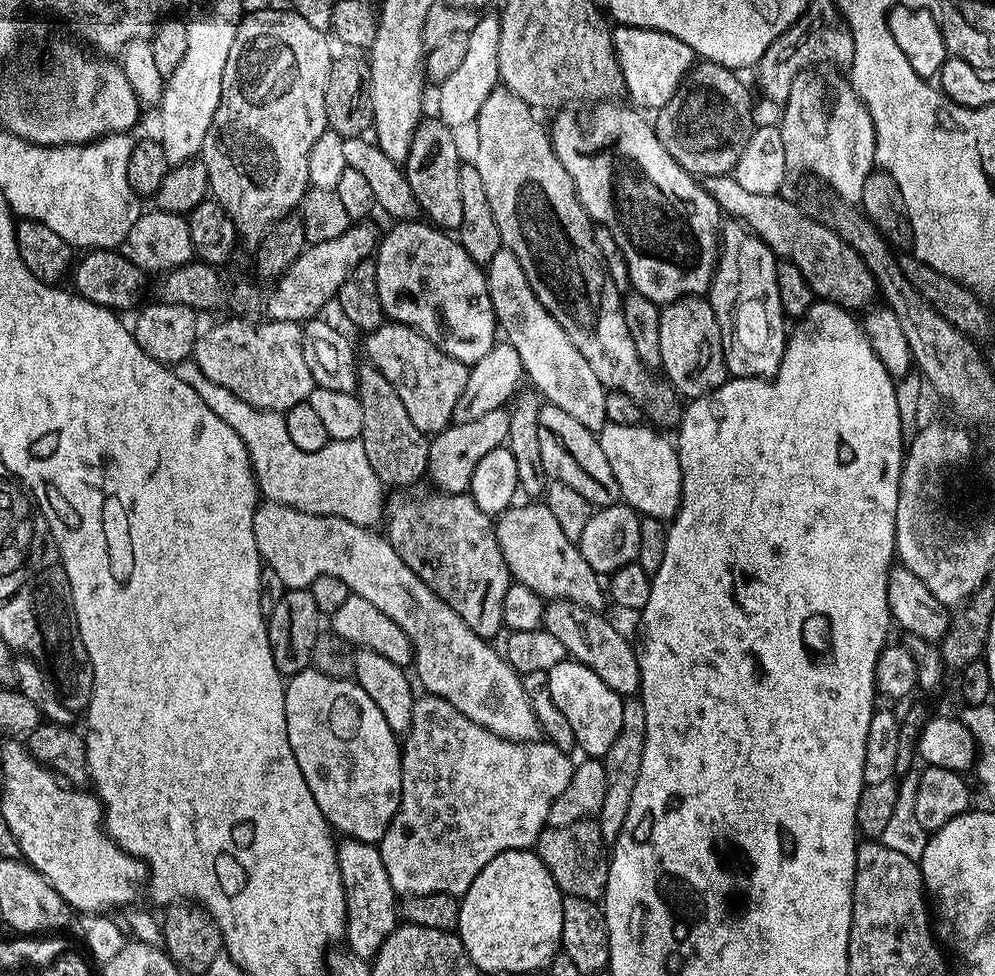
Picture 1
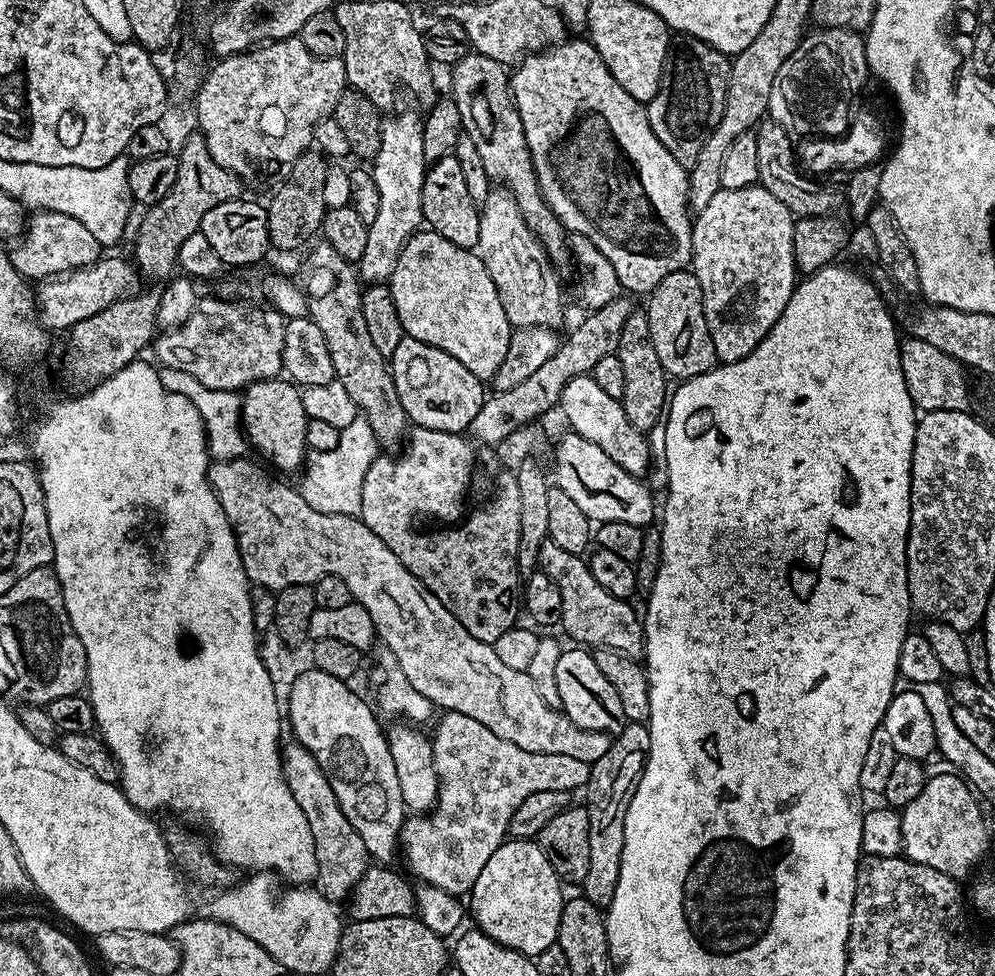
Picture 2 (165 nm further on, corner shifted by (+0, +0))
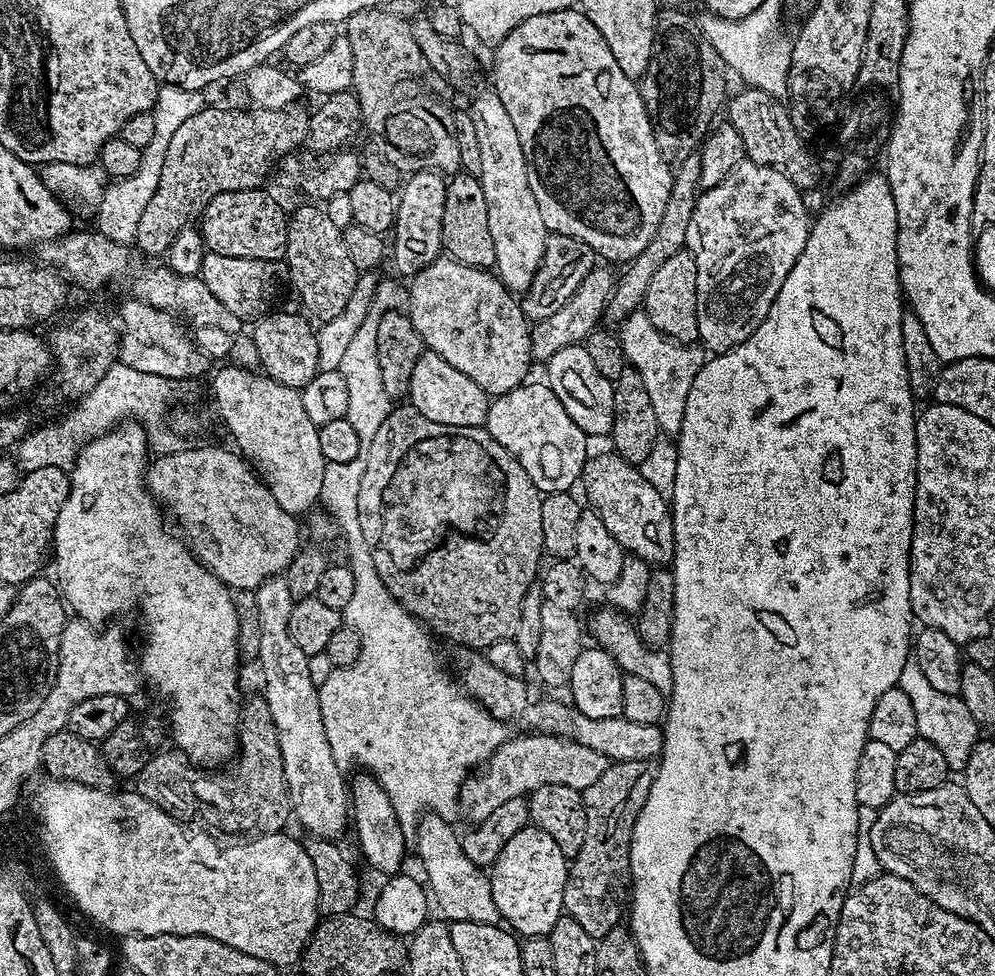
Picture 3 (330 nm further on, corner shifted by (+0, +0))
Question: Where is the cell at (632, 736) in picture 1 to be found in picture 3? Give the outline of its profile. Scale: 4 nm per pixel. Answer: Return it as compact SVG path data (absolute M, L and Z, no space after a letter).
M617 760L609 763L606 774L594 782L594 786L583 789L584 805L586 806L586 842L576 856L571 857L566 890L564 891L564 912L574 922L582 925L586 934L593 936L597 942L610 930L621 927L626 916L626 905L630 900L632 887L632 871L630 870L630 844L634 834L634 822L638 822L638 814L642 806L646 806L646 798L650 794L650 786L654 786L654 778L658 771L656 760L640 762L622 762Z

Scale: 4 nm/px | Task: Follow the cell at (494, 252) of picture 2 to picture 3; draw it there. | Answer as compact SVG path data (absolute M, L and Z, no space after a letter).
M486 88L486 90L478 93L476 101L470 105L470 111L472 113L472 121L474 122L474 130L478 130L478 150L482 150L482 166L480 167L478 179L482 190L486 194L486 218L490 222L490 238L494 238L494 258L496 259L494 272L495 275L500 277L501 282L503 282L509 292L513 294L523 294L527 292L530 282L542 262L542 254L544 253L544 247L546 246L550 233L547 226L542 222L542 213L538 210L538 202L534 202L534 193L530 190L530 178L526 178L526 158L522 154L522 142L518 142L518 130L514 130L514 122L511 121L510 114L507 113L495 89Z

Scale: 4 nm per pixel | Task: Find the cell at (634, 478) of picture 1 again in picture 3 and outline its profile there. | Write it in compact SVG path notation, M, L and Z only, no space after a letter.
M583 344L566 346L566 350L558 350L554 358L546 361L548 377L546 383L552 389L552 395L570 414L574 422L590 438L596 436L607 437L614 422L614 394L616 393L613 381L602 378L602 374L594 367L590 354L586 354Z

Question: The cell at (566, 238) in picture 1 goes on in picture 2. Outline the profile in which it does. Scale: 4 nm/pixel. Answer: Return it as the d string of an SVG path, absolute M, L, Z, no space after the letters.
M472 50L457 64L451 65L450 72L452 72L450 98L458 106L463 135L468 136L470 142L474 142L478 155L482 157L482 166L486 166L489 180L493 182L501 180L504 183L501 185L514 198L526 226L530 226L532 233L539 238L549 261L556 266L569 263L570 236L554 214L554 210L550 210L538 186L530 150L526 146L526 134L522 130L522 118L512 97L509 69L493 58L484 57Z

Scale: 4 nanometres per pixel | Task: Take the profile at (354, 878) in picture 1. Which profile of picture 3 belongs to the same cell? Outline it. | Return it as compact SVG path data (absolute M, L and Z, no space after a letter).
M283 575L271 576L266 583L260 585L255 589L256 601L258 602L258 614L262 622L262 646L260 647L260 655L258 657L258 665L260 664L260 672L264 675L264 692L262 692L262 699L268 703L270 710L270 718L274 722L274 726L278 730L278 750L282 750L282 770L286 774L286 786L290 790L290 798L292 799L292 811L294 813L295 823L300 823L302 827L308 831L307 835L312 838L319 838L322 840L339 841L340 835L344 831L349 831L350 828L350 788L346 783L346 776L342 773L342 766L334 758L334 754L330 750L330 742L326 738L326 730L322 726L322 710L320 709L320 693L318 691L317 681L312 681L312 668L310 665L310 658L302 651L298 650L298 645L295 644L294 638L290 638L290 610L294 603L292 595L290 594L290 586L287 579Z

